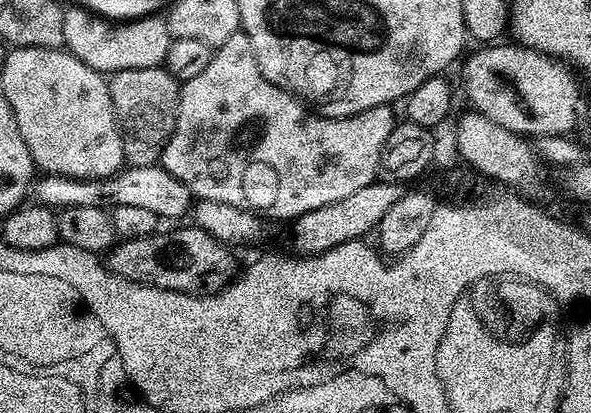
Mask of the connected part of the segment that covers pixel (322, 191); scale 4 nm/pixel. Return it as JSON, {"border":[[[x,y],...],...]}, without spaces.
{"border":[[[240,30],[237,33],[233,33],[233,37],[229,37],[229,41],[225,41],[221,46],[214,48],[209,66],[200,75],[193,77],[188,83],[180,86],[177,121],[175,122],[173,133],[163,150],[161,166],[169,173],[173,173],[173,177],[177,177],[177,181],[185,184],[195,199],[221,201],[225,205],[233,205],[246,211],[262,213],[268,220],[271,218],[294,221],[299,216],[309,213],[313,209],[321,209],[325,205],[333,205],[333,201],[341,201],[341,197],[350,197],[352,193],[357,193],[357,189],[365,189],[365,185],[376,182],[379,175],[381,153],[385,149],[385,141],[389,141],[391,132],[397,126],[397,120],[395,120],[395,115],[391,111],[394,110],[390,106],[374,107],[344,119],[328,119],[327,116],[308,109],[294,95],[290,95],[288,91],[282,91],[281,88],[273,85],[263,76],[261,69],[257,65],[257,57],[253,53],[253,41],[249,41],[249,37],[245,32]]]}

